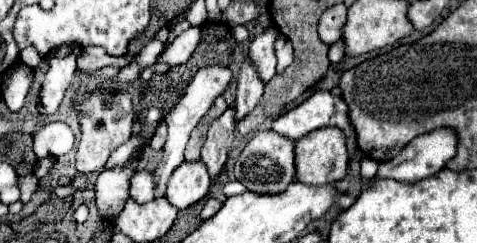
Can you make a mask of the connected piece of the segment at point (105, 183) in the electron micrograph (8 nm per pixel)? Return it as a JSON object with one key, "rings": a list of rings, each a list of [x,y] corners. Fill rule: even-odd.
{"rings":[[[136,160],[124,164],[122,168],[104,170],[98,176],[94,188],[96,188],[96,204],[102,220],[114,220],[116,214],[124,208],[124,202],[128,200],[128,186],[134,168],[136,168]]]}

